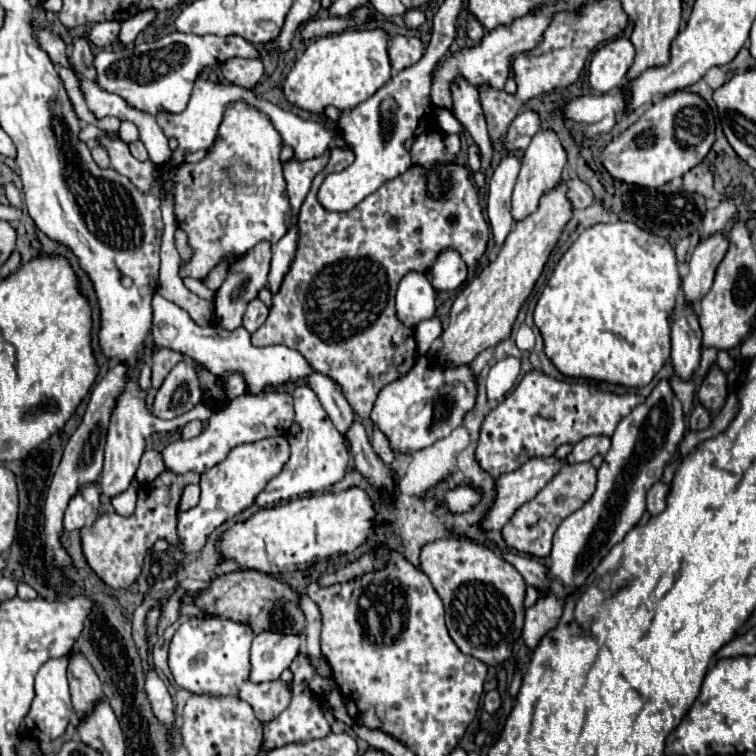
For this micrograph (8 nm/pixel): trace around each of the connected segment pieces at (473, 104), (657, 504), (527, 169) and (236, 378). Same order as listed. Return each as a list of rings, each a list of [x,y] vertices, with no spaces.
[[[456,80],[452,84],[452,96],[454,96],[452,114],[478,144],[482,168],[486,170],[492,164],[492,142],[486,130],[486,120],[484,120],[480,100],[478,100],[478,88],[468,84],[466,80]]]
[[[656,482],[650,492],[646,494],[646,510],[656,516],[658,512],[662,512],[666,508],[666,494],[668,494],[670,486],[664,482]]]
[[[538,130],[530,142],[530,146],[524,150],[522,158],[522,170],[518,176],[518,182],[514,186],[512,194],[512,216],[514,220],[522,220],[528,214],[532,214],[538,208],[538,200],[544,192],[552,190],[562,180],[562,168],[566,164],[566,150],[562,148],[562,142],[554,130]]]
[[[234,372],[234,374],[230,374],[230,376],[222,378],[222,380],[224,380],[224,386],[226,386],[228,400],[232,400],[232,398],[236,398],[236,396],[246,394],[246,384],[244,384],[244,376],[242,376],[242,374]]]

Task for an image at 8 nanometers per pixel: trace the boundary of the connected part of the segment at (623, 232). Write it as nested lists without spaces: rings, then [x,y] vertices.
[[[632,222],[586,228],[554,268],[534,310],[534,324],[544,340],[544,354],[568,378],[644,388],[670,358],[670,312],[680,294],[680,276],[672,246]]]

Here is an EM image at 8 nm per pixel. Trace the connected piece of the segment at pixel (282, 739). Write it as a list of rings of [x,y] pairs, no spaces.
[[[298,654],[296,660],[292,662],[290,670],[294,672],[294,680],[292,680],[292,690],[294,690],[294,698],[290,702],[290,706],[278,714],[274,720],[270,722],[262,722],[264,726],[264,740],[262,740],[262,748],[270,750],[274,746],[284,746],[288,742],[308,742],[314,738],[324,738],[332,732],[326,716],[324,716],[324,700],[326,696],[336,690],[336,682],[332,680],[332,676],[320,676],[316,674],[314,666],[310,664],[310,658],[306,654]]]

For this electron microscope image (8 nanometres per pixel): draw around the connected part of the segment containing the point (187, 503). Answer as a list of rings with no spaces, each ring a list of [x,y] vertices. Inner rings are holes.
[[[198,484],[187,485],[181,495],[178,508],[180,510],[190,510],[192,506],[196,506],[200,499],[200,486]]]

